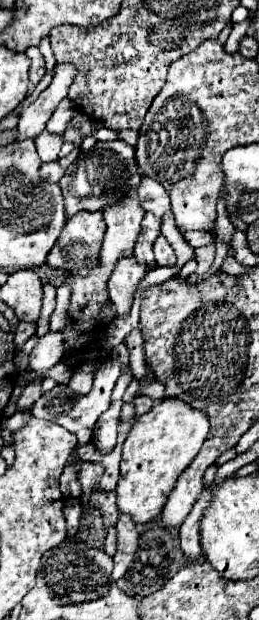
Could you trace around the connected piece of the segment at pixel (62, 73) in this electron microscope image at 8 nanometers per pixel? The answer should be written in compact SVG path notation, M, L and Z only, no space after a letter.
M57 65L55 67L51 85L37 97L35 103L31 103L27 109L21 111L19 125L17 125L17 131L19 131L17 141L35 139L45 129L45 123L49 121L49 117L53 115L57 105L67 97L69 85L73 83L75 75L77 75L75 65Z

